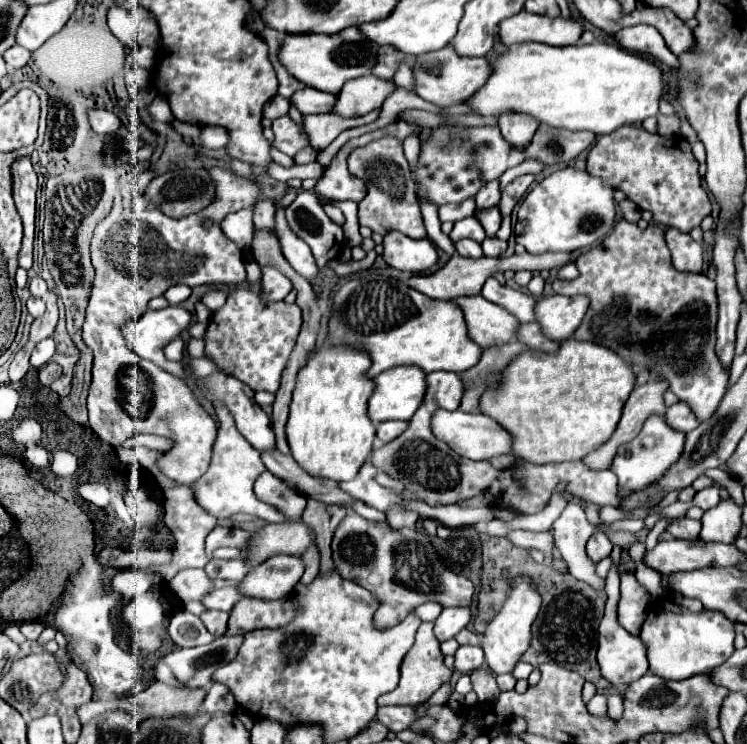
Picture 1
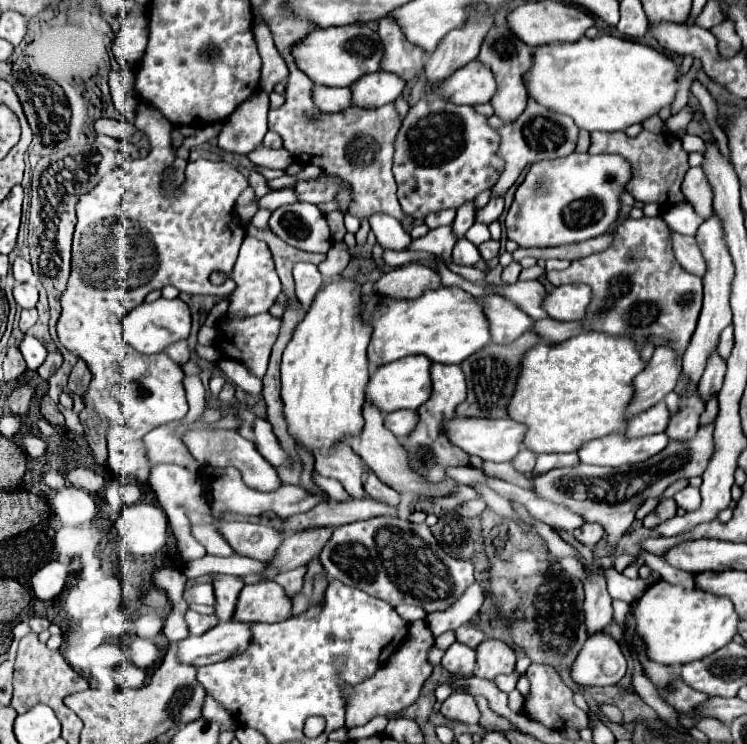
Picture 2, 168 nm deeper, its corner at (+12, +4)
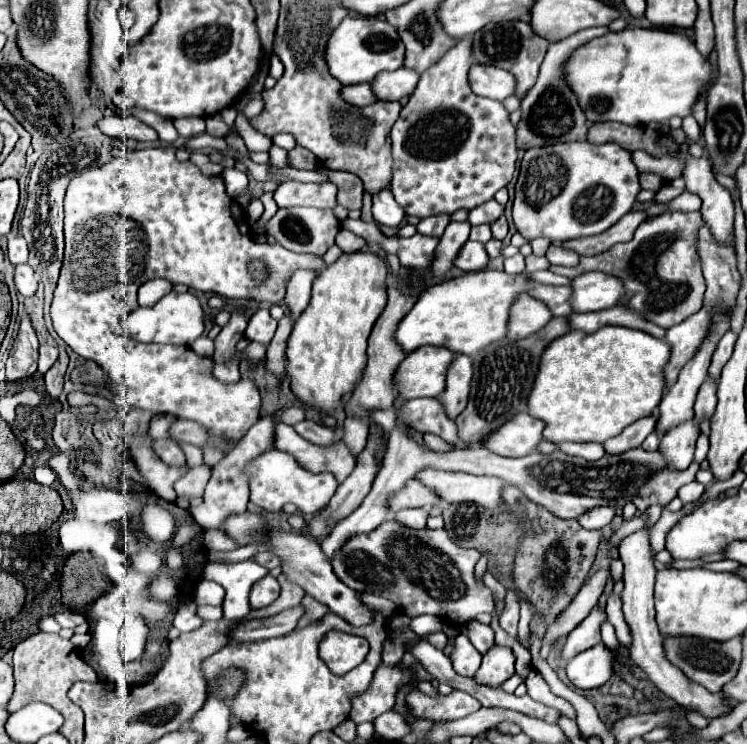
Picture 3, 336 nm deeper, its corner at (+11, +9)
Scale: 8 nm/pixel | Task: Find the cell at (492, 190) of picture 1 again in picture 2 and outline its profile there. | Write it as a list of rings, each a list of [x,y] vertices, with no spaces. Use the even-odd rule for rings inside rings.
[[[472,201],[468,205],[464,205],[464,207],[458,209],[456,219],[452,223],[452,231],[454,231],[456,239],[462,239],[466,235],[466,231],[474,225],[474,215],[476,215],[476,209],[474,209]]]

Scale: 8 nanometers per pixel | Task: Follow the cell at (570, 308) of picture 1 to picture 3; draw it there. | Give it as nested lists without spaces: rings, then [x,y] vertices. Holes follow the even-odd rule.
[[[585,272],[571,280],[573,312],[597,312],[611,308],[625,294],[621,280],[603,272]]]

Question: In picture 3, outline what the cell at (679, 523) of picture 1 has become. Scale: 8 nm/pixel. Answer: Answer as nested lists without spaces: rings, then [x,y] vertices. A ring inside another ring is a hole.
[[[693,462],[687,470],[677,472],[677,470],[661,470],[655,472],[649,482],[641,488],[641,492],[633,498],[633,504],[639,508],[639,512],[645,512],[649,506],[667,506],[675,496],[677,490],[683,484],[689,484],[695,480],[695,472],[699,470],[699,464]]]

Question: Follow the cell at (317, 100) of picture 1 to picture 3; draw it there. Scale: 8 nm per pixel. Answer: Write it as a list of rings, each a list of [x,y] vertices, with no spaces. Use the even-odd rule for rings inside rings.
[[[351,84],[351,86],[343,86],[341,88],[341,96],[347,104],[351,106],[367,106],[377,102],[377,98],[371,92],[371,84]]]

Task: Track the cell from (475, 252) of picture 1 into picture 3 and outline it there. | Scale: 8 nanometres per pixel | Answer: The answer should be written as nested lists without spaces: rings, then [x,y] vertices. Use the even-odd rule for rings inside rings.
[[[467,240],[461,246],[459,256],[455,258],[455,266],[463,272],[475,272],[475,270],[481,270],[487,264],[487,260],[489,260],[489,256],[487,256],[483,244]]]

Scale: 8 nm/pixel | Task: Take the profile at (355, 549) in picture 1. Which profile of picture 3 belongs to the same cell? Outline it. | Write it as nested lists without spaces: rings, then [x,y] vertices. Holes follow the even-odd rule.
[[[395,518],[385,520],[381,528],[365,536],[355,536],[333,556],[333,572],[349,588],[383,596],[403,608],[409,618],[419,614],[435,614],[447,624],[461,626],[481,612],[491,612],[495,602],[487,586],[477,586],[473,568],[481,554],[453,544],[443,528],[413,530],[399,524]]]

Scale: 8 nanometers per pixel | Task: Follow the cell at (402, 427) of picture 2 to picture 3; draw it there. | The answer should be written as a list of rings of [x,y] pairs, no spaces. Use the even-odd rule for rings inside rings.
[[[437,398],[407,400],[405,408],[401,408],[401,420],[405,420],[407,426],[411,426],[423,434],[431,432],[431,434],[441,436],[449,444],[455,444],[457,448],[465,448],[465,444],[461,444],[461,440],[457,440],[455,422],[445,416]]]

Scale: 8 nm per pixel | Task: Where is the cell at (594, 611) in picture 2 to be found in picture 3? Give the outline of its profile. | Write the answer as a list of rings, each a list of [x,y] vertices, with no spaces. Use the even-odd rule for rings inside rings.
[[[597,604],[597,608],[593,608],[593,612],[589,612],[589,616],[573,632],[569,632],[567,644],[563,648],[563,658],[571,660],[575,654],[599,644],[601,642],[601,624],[605,620],[607,620],[605,610]]]

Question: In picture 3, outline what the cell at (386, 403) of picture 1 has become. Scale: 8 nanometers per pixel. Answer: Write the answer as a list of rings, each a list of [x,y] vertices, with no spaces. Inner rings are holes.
[[[425,346],[405,356],[393,374],[393,394],[403,400],[437,398],[445,390],[445,372],[453,352],[447,348]]]

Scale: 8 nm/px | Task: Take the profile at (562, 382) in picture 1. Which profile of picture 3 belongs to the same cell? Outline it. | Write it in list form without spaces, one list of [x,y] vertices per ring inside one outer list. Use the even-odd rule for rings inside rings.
[[[625,326],[599,328],[593,334],[569,330],[545,348],[541,354],[541,368],[529,394],[529,414],[545,420],[545,440],[553,444],[569,442],[605,442],[623,432],[635,420],[649,416],[661,402],[665,382],[663,366],[669,360],[669,346],[641,330],[631,330]]]

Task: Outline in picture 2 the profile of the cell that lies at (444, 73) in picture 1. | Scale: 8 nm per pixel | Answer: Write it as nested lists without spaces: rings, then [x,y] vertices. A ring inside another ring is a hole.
[[[474,59],[464,69],[456,71],[456,75],[444,79],[436,87],[436,93],[458,105],[482,105],[494,97],[496,79],[488,67]]]

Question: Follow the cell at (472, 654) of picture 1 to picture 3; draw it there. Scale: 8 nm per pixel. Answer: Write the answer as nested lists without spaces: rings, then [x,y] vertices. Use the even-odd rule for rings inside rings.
[[[459,634],[453,642],[453,652],[449,654],[455,672],[463,676],[475,676],[479,664],[481,664],[481,654],[475,650],[475,646],[469,642],[467,636]]]

